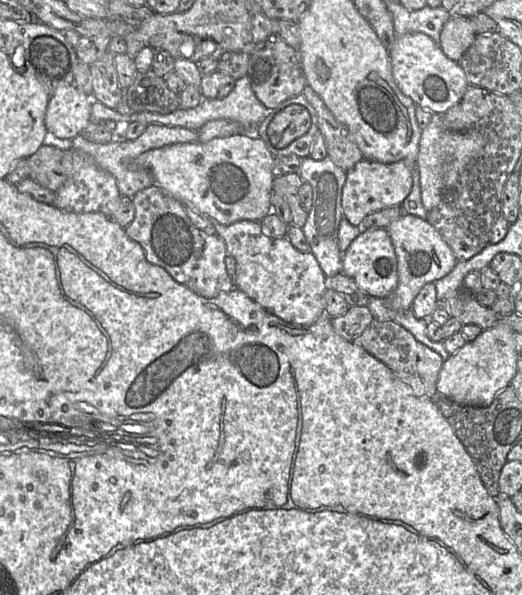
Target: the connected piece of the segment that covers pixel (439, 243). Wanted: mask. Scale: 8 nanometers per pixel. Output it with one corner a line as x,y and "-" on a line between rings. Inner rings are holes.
403,214
386,228
397,256
398,284
394,292
385,299
398,311
411,309
414,298
421,288
449,274
457,263
450,246
440,233
427,221
420,217

